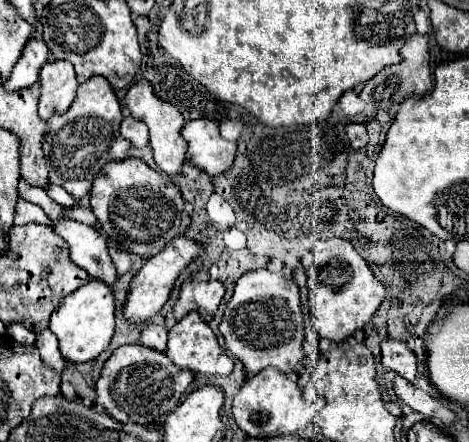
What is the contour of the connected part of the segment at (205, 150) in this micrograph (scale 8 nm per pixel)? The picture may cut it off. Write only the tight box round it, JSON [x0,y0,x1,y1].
[182,119,236,175]

